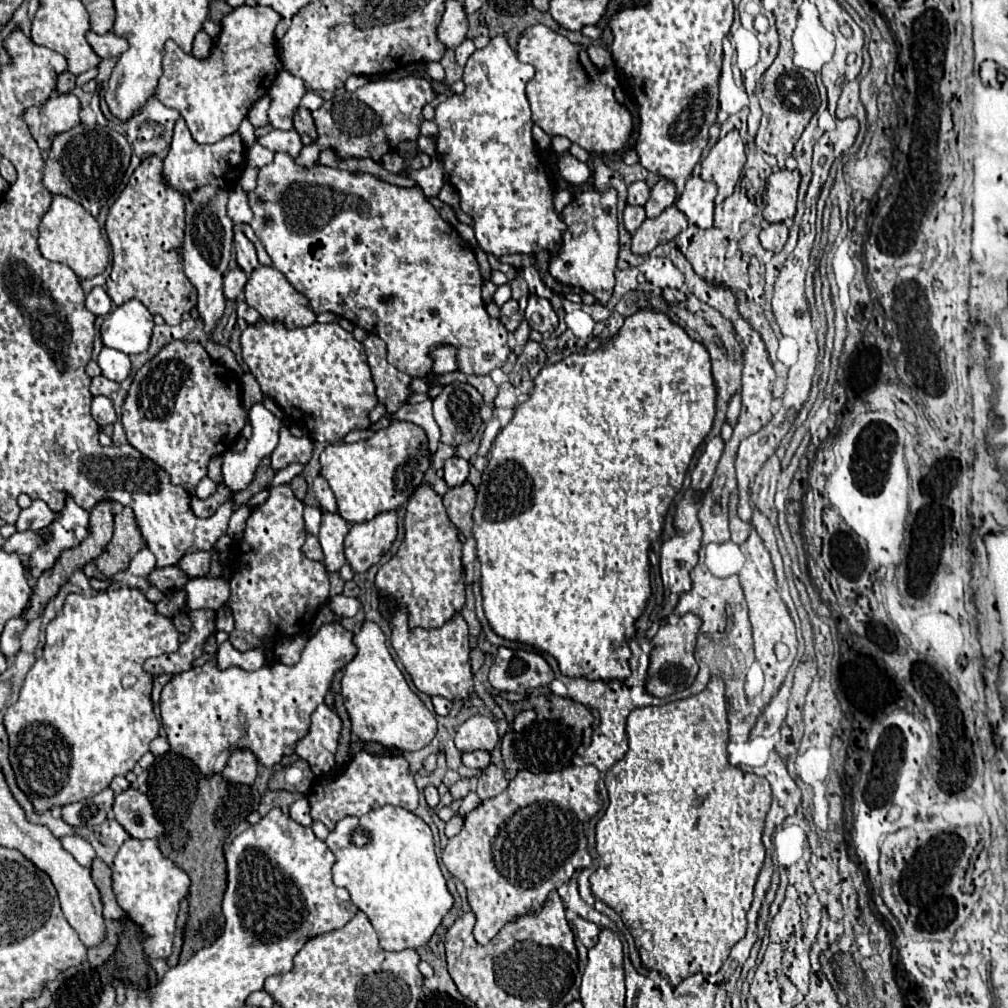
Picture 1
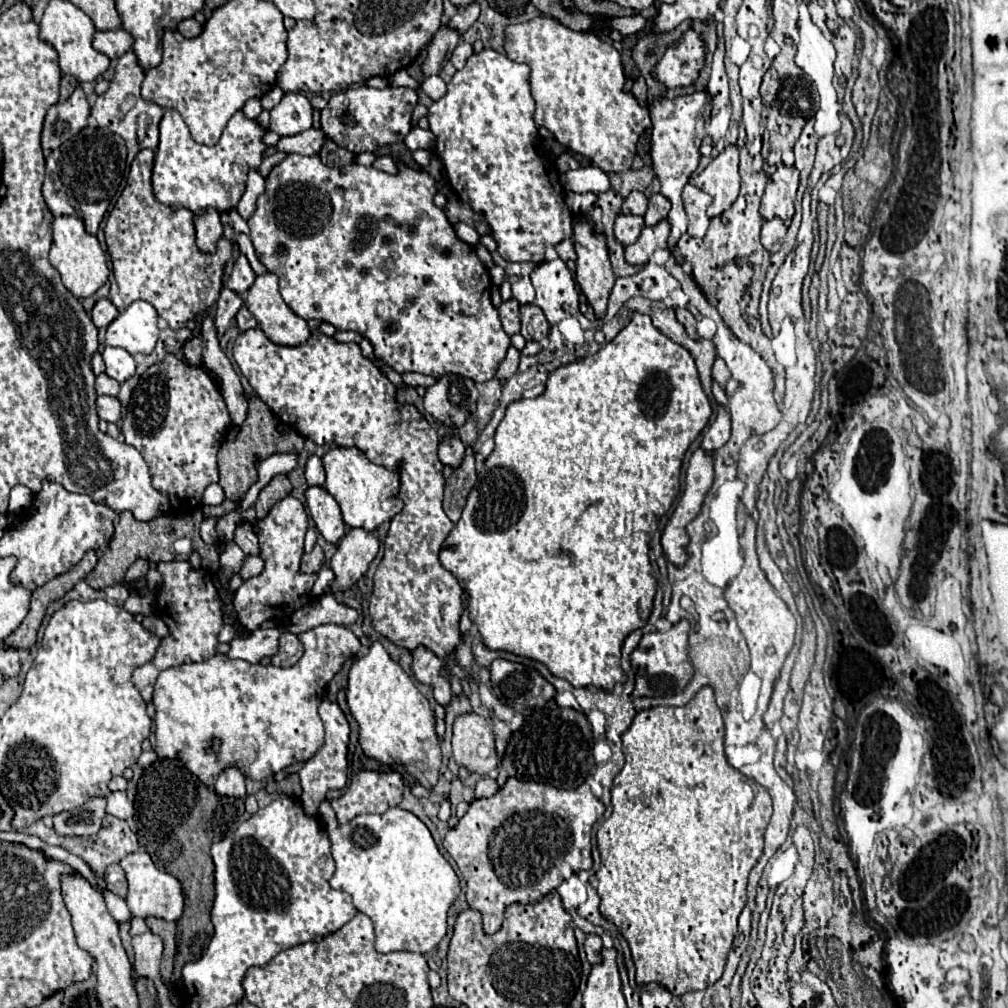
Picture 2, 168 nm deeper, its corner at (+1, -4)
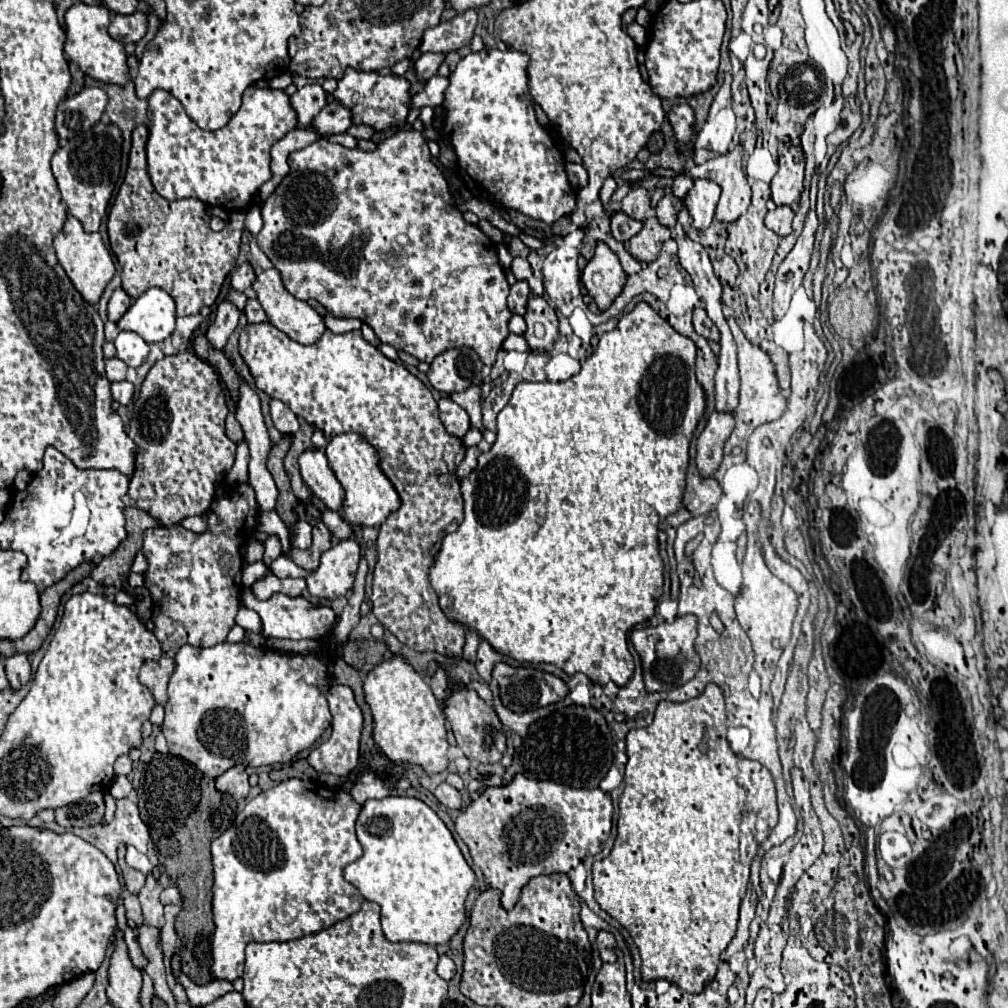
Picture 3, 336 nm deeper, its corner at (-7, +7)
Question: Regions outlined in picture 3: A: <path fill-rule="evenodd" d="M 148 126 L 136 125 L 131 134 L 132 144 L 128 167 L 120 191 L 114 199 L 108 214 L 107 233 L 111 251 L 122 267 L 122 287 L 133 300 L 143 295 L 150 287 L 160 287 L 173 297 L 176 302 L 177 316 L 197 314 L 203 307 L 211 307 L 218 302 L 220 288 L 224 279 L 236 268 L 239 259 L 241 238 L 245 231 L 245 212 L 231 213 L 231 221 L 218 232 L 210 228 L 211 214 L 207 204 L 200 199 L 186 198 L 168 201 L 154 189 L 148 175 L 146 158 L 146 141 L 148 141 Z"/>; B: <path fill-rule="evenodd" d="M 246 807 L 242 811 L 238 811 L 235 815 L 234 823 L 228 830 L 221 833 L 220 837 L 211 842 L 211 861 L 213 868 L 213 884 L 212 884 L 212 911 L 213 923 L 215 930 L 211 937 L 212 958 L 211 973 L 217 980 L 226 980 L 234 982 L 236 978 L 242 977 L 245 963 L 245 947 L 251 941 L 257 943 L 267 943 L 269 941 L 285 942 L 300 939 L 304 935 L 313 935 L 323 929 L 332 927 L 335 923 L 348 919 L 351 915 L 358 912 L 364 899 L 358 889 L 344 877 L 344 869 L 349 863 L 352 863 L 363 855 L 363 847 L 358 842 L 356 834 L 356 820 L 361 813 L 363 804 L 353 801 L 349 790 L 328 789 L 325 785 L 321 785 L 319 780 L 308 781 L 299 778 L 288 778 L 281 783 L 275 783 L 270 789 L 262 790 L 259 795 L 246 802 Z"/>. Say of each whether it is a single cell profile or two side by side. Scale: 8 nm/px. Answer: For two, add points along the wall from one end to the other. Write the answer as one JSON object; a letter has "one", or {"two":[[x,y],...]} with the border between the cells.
{"A":"one","B":"one"}

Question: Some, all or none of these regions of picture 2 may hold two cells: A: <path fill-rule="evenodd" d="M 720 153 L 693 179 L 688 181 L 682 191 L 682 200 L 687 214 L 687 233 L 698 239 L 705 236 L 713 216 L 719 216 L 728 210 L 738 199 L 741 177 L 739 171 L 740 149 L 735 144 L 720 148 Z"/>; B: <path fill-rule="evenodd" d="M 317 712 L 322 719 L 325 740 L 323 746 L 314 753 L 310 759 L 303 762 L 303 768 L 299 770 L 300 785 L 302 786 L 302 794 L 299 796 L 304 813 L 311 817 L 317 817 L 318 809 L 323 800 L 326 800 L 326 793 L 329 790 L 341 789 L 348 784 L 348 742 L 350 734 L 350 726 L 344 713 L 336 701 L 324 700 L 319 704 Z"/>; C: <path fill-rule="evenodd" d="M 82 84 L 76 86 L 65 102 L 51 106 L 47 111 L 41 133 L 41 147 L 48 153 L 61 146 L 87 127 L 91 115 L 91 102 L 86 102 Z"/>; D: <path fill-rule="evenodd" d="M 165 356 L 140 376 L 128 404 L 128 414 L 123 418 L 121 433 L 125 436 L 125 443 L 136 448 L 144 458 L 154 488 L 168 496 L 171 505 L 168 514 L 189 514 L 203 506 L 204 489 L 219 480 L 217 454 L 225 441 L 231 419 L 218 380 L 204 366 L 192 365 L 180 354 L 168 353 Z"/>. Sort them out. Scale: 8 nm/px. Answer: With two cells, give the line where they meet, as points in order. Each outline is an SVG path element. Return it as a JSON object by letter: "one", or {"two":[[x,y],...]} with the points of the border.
{"A":{"two":[[693,180],[697,187],[705,191],[712,198],[706,208],[706,214],[710,218]]},"B":"one","C":"one","D":"one"}

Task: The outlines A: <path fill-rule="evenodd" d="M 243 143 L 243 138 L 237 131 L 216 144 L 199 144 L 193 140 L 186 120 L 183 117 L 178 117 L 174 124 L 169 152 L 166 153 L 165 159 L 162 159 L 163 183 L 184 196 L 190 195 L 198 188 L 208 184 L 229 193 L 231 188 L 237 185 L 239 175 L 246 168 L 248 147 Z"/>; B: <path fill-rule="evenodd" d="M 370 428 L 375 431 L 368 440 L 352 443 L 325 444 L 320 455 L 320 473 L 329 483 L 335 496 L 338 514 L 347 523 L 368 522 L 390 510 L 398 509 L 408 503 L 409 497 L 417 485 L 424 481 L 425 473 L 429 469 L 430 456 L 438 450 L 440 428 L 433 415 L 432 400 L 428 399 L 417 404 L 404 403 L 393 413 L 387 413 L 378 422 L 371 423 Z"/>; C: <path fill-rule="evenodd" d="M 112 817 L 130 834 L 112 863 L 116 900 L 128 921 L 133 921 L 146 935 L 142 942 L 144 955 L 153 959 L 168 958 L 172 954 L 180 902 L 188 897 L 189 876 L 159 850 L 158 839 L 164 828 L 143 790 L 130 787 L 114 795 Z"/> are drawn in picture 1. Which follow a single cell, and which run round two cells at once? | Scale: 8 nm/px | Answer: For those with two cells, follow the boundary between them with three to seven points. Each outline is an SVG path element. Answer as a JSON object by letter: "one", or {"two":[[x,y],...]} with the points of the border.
{"A":"one","B":{"two":[[375,431],[385,428],[394,420],[411,421],[424,431],[427,449],[431,453]]},"C":{"two":[[130,837],[144,838],[157,839]]}}

